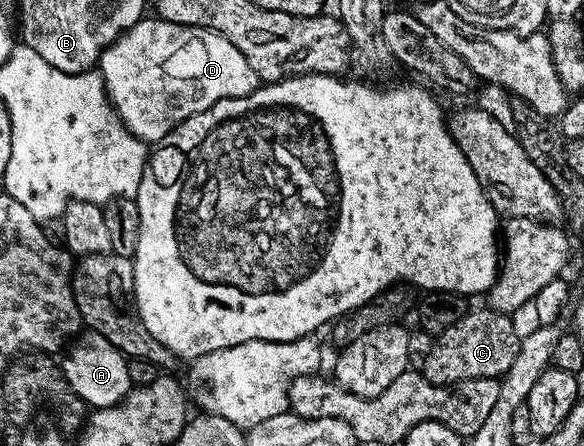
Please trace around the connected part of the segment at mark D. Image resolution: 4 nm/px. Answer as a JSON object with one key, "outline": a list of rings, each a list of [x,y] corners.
{"outline":[[[144,17],[115,43],[110,43],[99,58],[97,70],[103,76],[107,97],[119,119],[131,132],[148,145],[159,140],[191,115],[209,109],[223,99],[252,95],[261,86],[259,74],[245,61],[241,49],[208,27],[186,27],[158,17]]]}

